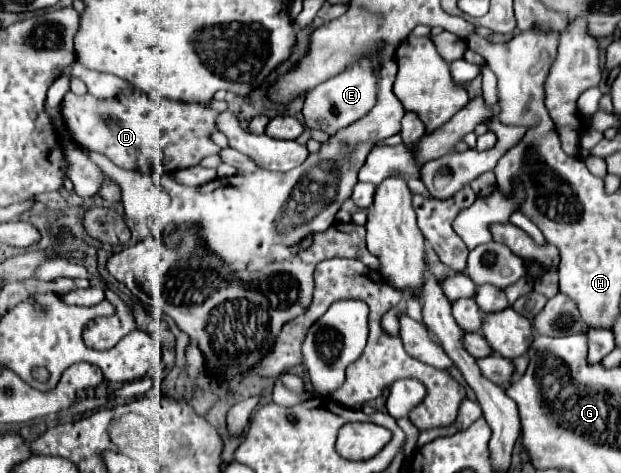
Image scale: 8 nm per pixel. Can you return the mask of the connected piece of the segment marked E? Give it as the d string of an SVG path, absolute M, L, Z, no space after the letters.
M363 58L363 62L351 64L345 72L337 74L335 78L319 84L305 96L303 106L303 118L305 126L309 130L321 130L325 134L335 134L343 126L351 126L351 122L357 122L357 118L363 118L363 114L371 112L371 106L375 104L375 92L377 92L377 74L371 66L373 62L369 58Z

